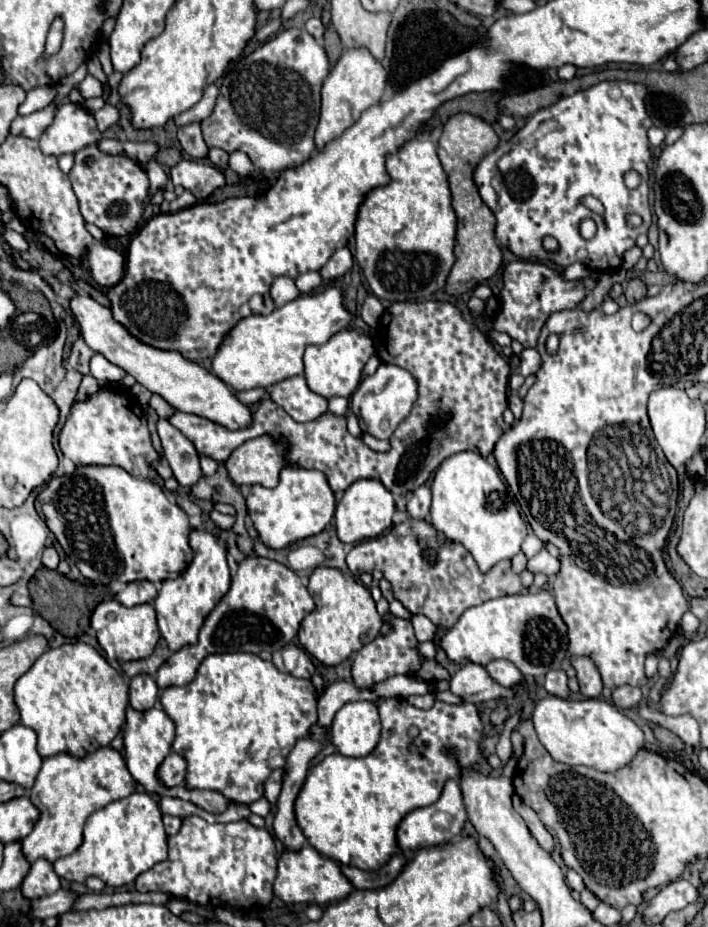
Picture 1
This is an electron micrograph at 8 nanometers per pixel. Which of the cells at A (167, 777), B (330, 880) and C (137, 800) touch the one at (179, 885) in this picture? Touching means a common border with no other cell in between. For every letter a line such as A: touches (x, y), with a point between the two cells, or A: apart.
A: apart
B: touches (276, 876)
C: touches (155, 863)

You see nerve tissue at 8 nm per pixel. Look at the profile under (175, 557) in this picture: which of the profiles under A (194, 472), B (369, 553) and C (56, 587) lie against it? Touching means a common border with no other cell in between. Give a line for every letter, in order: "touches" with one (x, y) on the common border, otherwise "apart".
A: apart
B: apart
C: touches (100, 583)

